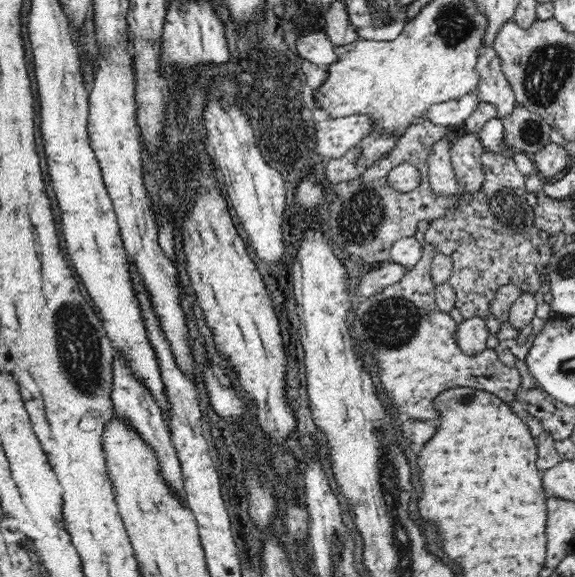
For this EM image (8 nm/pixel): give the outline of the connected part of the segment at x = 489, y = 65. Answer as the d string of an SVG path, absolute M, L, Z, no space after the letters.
M492 46L483 49L475 68L479 80L474 91L479 101L495 105L497 117L501 120L508 117L517 106L515 93L502 71L501 59Z

